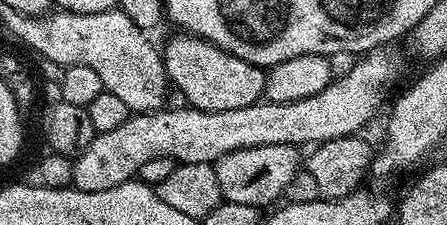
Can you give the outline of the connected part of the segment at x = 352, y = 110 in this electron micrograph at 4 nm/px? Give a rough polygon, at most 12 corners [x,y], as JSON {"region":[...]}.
{"region":[[379,48],[308,100],[163,108],[95,134],[73,189],[148,160],[213,164],[240,148],[357,135],[398,80]]}

